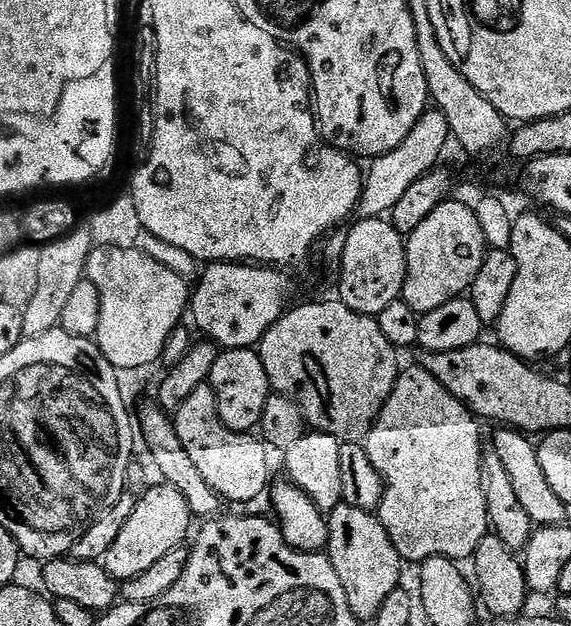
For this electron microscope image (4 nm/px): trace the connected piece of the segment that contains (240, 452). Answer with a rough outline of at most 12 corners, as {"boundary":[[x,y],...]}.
{"boundary":[[211,385],[174,415],[186,455],[225,502],[270,485],[269,450],[218,415]]}

